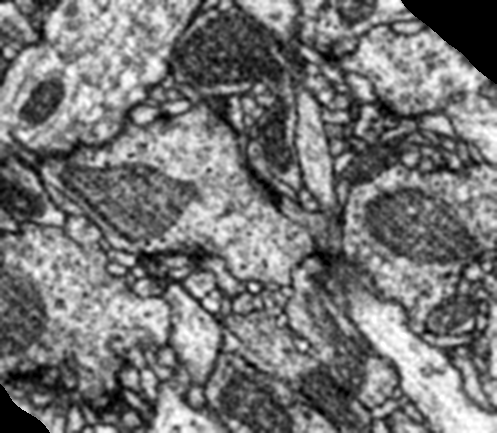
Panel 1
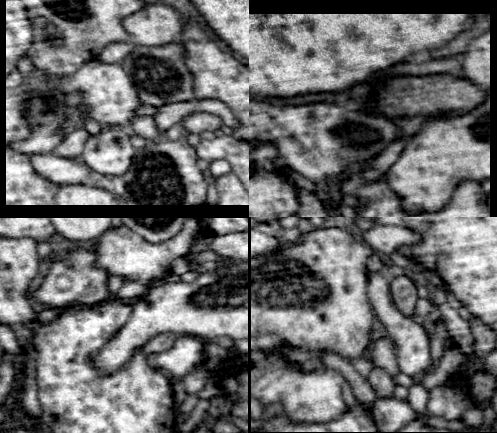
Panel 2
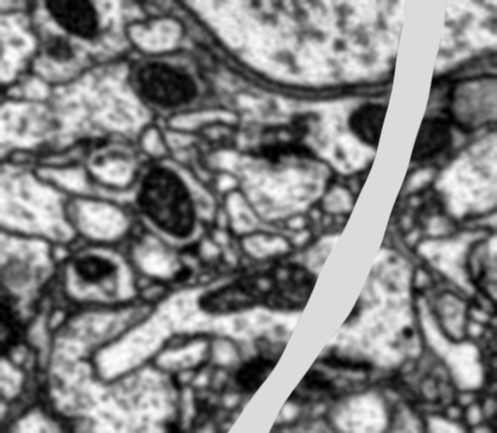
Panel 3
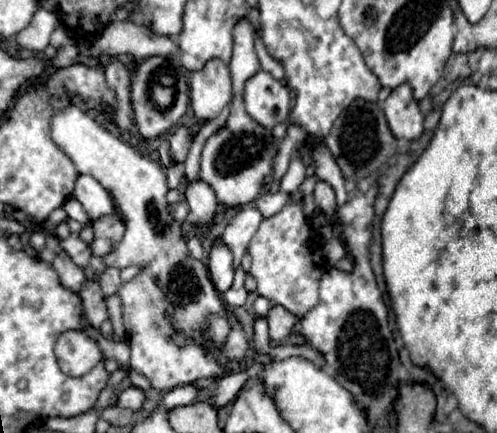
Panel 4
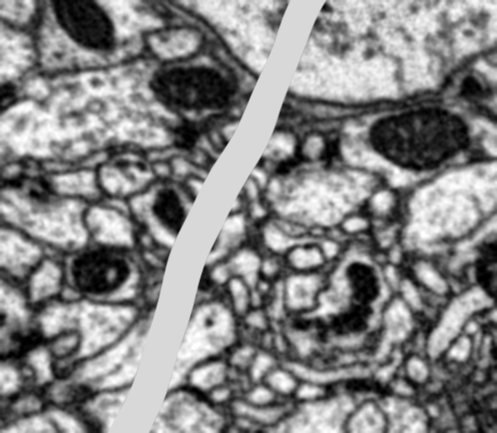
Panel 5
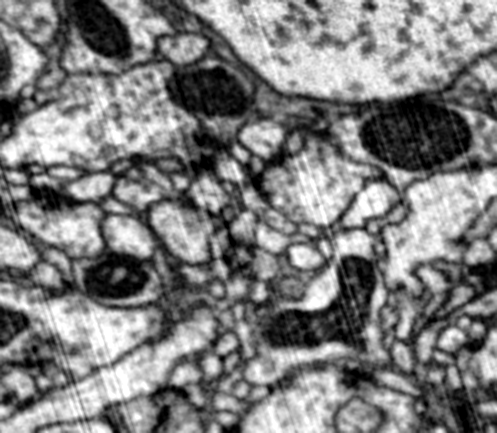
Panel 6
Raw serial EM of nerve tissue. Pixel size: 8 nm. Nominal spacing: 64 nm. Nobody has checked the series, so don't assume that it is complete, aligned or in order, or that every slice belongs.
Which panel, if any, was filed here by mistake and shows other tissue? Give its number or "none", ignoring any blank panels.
1

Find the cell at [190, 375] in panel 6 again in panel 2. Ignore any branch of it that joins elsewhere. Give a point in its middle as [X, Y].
[186, 353]

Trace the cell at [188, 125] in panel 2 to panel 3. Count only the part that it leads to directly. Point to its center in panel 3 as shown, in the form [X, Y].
[217, 133]

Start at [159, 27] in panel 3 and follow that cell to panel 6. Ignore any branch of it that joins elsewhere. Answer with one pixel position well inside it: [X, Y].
[184, 49]

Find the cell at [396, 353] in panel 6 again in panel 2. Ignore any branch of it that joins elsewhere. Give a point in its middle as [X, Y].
[380, 381]

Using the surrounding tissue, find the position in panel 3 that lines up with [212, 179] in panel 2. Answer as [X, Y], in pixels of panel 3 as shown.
[219, 191]

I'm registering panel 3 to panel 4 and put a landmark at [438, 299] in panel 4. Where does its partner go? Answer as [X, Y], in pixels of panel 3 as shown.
[357, 44]

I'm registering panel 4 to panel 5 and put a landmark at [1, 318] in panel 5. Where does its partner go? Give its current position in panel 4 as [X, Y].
[97, 6]

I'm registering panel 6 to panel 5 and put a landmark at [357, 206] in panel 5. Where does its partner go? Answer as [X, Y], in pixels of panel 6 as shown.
[348, 202]

